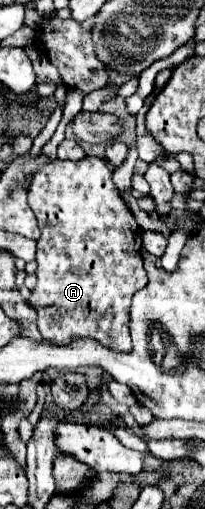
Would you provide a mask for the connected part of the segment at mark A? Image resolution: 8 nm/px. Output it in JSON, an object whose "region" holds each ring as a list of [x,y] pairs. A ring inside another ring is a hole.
{"region":[[[87,155],[79,161],[55,159],[49,167],[35,173],[29,187],[29,207],[33,209],[41,237],[37,241],[37,285],[29,303],[39,313],[39,331],[43,339],[53,343],[67,343],[73,335],[91,337],[101,345],[115,351],[131,351],[129,337],[129,309],[137,289],[147,283],[141,257],[141,227],[137,225],[131,209],[119,195],[111,181],[113,171],[101,157]]]}

